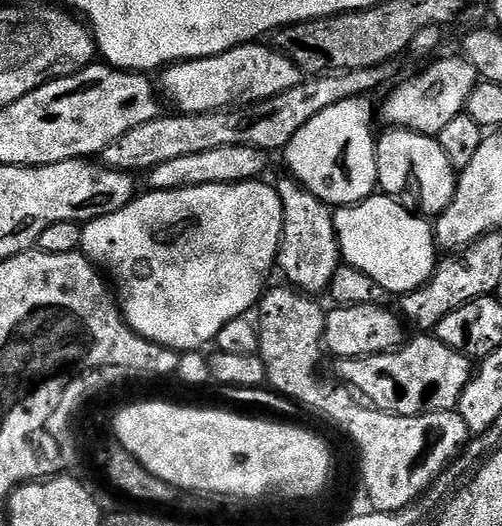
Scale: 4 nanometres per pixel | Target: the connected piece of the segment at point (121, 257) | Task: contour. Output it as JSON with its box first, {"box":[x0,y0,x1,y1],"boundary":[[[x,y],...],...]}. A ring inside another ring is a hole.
{"box":[82,182,283,353],"boundary":[[[263,182],[218,183],[172,191],[147,191],[132,199],[129,205],[125,205],[125,209],[100,219],[93,219],[83,227],[82,254],[86,255],[96,268],[102,269],[112,280],[115,278],[123,286],[120,291],[117,291],[117,302],[122,310],[123,318],[138,335],[154,343],[160,343],[163,347],[171,347],[180,353],[198,351],[206,348],[206,343],[210,344],[218,331],[229,321],[244,318],[248,314],[247,310],[250,307],[252,310],[258,304],[265,290],[263,282],[266,281],[271,267],[273,271],[279,258],[279,238],[283,228],[283,211],[278,190],[272,184],[270,187],[269,184]]]}

